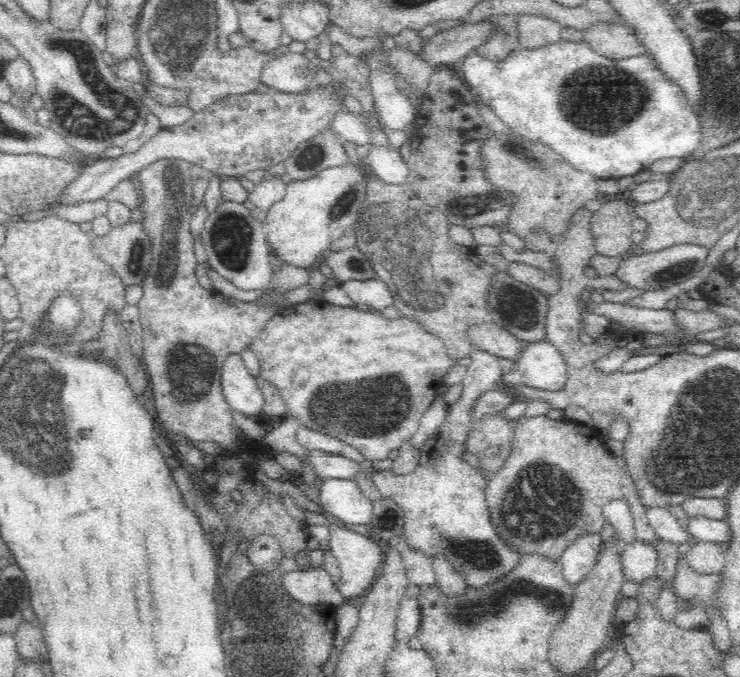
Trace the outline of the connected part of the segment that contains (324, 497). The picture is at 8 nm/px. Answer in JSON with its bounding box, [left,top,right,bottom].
[320,478,374,524]

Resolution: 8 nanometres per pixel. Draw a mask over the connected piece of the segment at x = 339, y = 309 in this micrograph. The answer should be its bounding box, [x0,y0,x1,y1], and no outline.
[250,300,454,462]

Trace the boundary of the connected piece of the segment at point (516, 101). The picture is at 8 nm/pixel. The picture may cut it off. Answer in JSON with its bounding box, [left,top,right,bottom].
[460,40,702,180]

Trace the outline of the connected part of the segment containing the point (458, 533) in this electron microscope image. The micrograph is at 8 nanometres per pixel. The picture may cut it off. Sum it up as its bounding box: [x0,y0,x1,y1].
[372,350,518,584]

